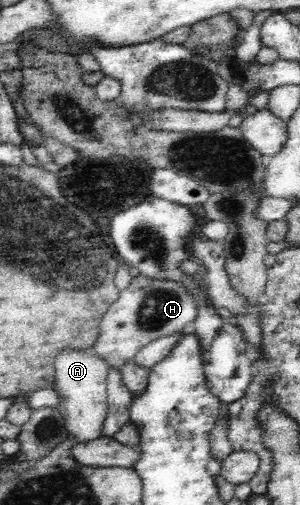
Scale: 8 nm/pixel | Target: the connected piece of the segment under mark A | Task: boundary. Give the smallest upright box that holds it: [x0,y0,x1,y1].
[53,347,110,443]

